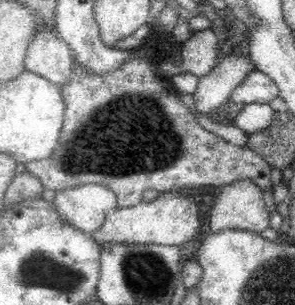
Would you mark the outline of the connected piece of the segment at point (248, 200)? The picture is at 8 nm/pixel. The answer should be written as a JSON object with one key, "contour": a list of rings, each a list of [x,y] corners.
{"contour":[[[235,182],[231,186],[221,189],[212,209],[209,210],[209,230],[211,234],[219,234],[225,230],[241,230],[242,232],[255,232],[261,235],[269,228],[270,215],[262,200],[262,192],[251,182]]]}

